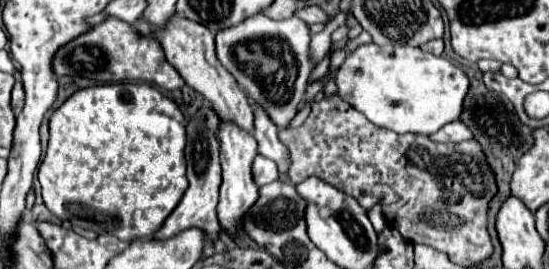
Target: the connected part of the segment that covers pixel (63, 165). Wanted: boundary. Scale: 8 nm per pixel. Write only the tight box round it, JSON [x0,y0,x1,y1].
[39,82,187,242]

